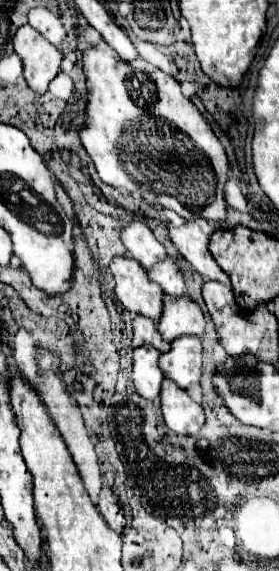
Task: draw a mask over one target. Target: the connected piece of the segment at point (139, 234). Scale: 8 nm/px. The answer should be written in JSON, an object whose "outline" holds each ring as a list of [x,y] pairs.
{"outline":[[[131,222],[123,226],[121,240],[129,252],[131,258],[135,258],[145,270],[155,266],[157,262],[163,262],[167,258],[167,252],[161,242],[153,236],[149,226],[145,222]]]}

